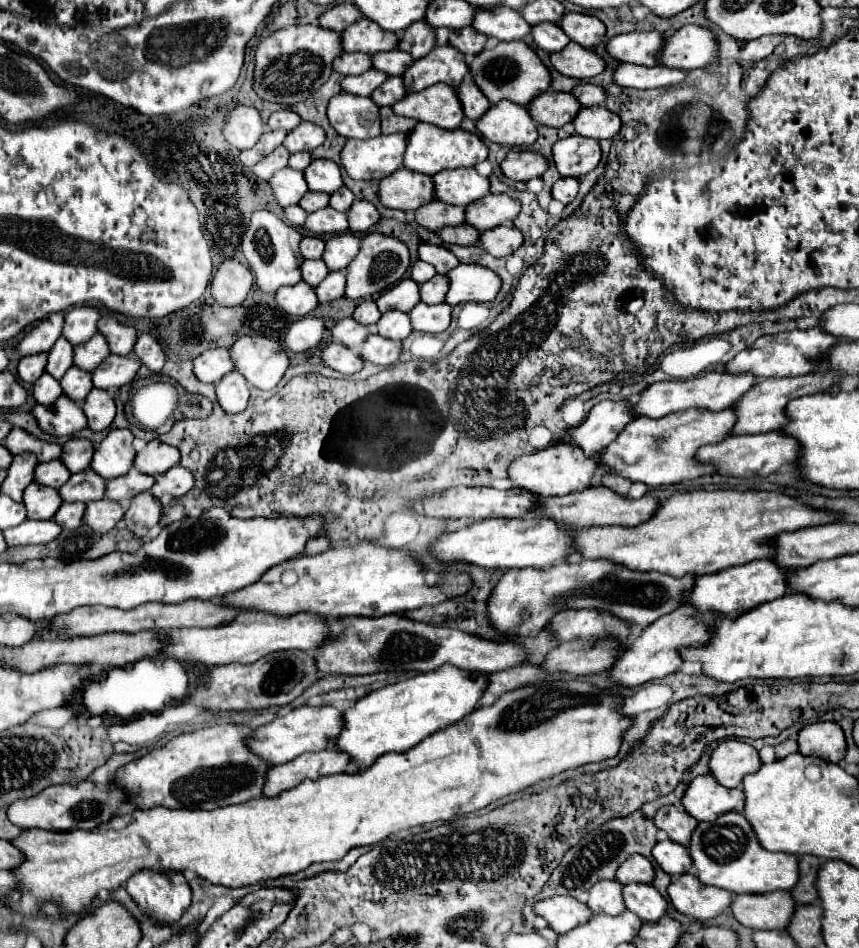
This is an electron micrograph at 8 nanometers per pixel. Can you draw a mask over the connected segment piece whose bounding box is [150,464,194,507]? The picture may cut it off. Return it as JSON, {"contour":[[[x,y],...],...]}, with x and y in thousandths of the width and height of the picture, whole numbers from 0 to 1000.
{"contour":[[[203,492],[189,502],[182,502],[182,511],[177,513],[177,521],[197,535],[203,526],[217,523],[226,515],[226,500],[217,496],[217,492]]]}

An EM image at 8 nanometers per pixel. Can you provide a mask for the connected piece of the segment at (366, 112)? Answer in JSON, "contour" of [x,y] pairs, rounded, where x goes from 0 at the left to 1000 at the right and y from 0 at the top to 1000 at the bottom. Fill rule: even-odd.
{"contour":[[[393,97],[382,108],[382,127],[384,133],[403,146],[433,146],[442,141],[442,114],[438,114],[438,110],[431,108],[431,101],[419,103],[417,99]]]}

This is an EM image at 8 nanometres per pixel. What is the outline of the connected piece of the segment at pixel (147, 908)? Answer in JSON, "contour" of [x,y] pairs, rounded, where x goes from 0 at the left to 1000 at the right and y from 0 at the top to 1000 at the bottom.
{"contour":[[[165,918],[156,926],[151,926],[151,930],[147,932],[147,939],[168,964],[172,964],[177,970],[191,973],[191,975],[205,973],[224,954],[224,939],[210,920],[184,922],[177,918]]]}

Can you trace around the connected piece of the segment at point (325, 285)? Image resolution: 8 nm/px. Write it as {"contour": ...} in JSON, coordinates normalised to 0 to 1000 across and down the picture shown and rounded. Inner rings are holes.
{"contour":[[[384,287],[370,302],[368,302],[368,310],[373,319],[384,319],[384,316],[393,316],[400,312],[400,302],[403,302],[403,289],[396,287]]]}

